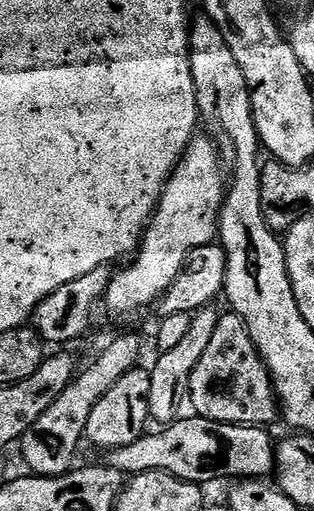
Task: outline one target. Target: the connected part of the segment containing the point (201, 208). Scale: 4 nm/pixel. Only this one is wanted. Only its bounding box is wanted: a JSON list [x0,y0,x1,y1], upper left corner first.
[106,137,226,314]

